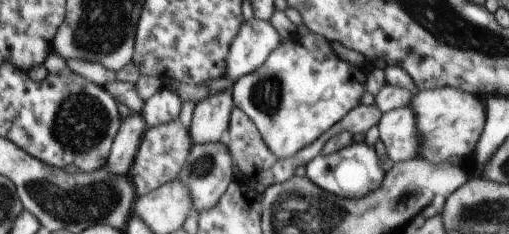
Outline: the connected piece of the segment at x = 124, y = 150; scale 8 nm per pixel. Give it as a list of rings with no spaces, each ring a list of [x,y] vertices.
[[[132,111],[127,114],[127,118],[121,117],[121,128],[116,134],[105,164],[111,174],[128,175],[147,128],[143,114]]]

